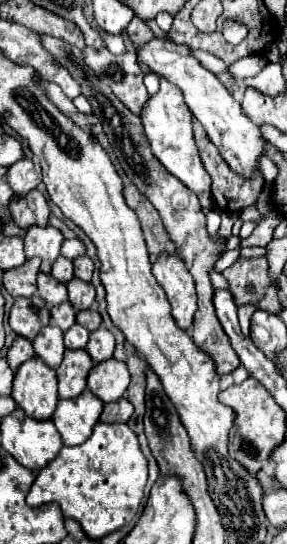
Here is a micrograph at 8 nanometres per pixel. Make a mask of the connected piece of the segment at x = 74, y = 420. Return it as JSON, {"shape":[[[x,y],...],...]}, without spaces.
{"shape":[[[89,390],[79,394],[71,400],[59,400],[59,406],[53,414],[53,422],[65,442],[65,446],[77,446],[83,444],[91,432],[93,426],[99,422],[103,410],[103,402],[95,398]]]}

